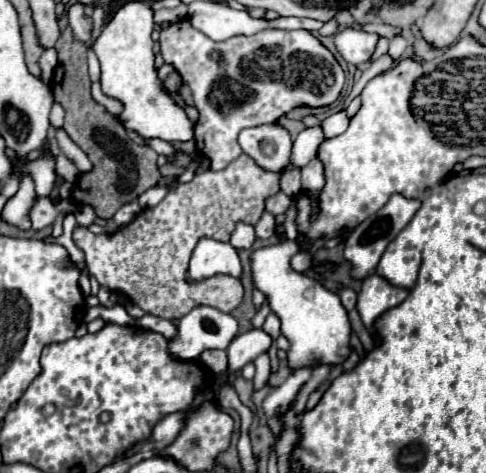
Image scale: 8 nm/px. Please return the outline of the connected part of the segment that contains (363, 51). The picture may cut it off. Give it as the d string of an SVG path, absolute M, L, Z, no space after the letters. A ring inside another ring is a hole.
M346 27L336 33L336 49L350 65L360 65L372 57L378 39L380 37L376 33L366 33L356 27Z

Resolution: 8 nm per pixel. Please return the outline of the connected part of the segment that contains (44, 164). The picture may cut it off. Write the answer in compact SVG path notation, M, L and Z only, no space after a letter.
M40 157L38 161L30 161L24 165L26 171L32 173L34 183L36 183L36 193L38 197L50 195L54 181L56 181L56 167L54 167L54 157Z

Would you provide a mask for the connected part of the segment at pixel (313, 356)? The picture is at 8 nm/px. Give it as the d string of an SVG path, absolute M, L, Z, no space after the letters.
M298 233L292 241L280 241L276 245L264 247L252 253L254 285L270 299L272 311L282 321L282 335L288 337L288 363L290 367L302 367L312 361L318 363L340 363L338 349L348 345L350 321L340 303L340 297L324 289L318 281L308 275L296 273L290 267L290 257L300 251L304 243L310 243L306 233Z

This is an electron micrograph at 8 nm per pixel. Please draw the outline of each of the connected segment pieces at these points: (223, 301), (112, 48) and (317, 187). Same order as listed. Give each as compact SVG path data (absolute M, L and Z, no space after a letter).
M240 155L236 161L232 161L226 169L222 171L202 171L196 173L190 183L180 183L174 187L154 209L142 211L130 225L118 229L116 233L92 233L88 227L76 227L74 229L74 243L78 249L84 251L84 261L86 269L96 277L96 281L110 291L122 293L128 299L132 299L138 307L142 307L146 313L176 321L182 319L190 309L198 305L208 305L214 309L220 309L224 313L234 311L242 299L244 299L244 287L240 279L232 275L214 275L204 281L188 281L186 279L186 269L188 269L188 259L202 237L218 239L218 241L230 241L230 235L236 227L236 223L244 221L248 225L256 225L262 213L266 211L266 199L276 195L278 189L278 175L276 173L266 173L264 169L258 169L254 161L248 155Z
M128 1L122 5L116 15L108 21L102 35L94 43L94 53L100 61L100 85L102 93L118 99L124 109L118 115L122 125L138 131L146 139L162 139L168 143L192 141L194 139L194 123L188 119L184 107L180 107L164 89L164 81L158 77L158 69L154 63L152 51L152 9L144 1Z
M314 157L304 169L302 169L302 191L310 197L312 201L312 215L310 219L316 221L318 219L318 211L320 211L320 193L324 189L326 177L324 177L324 165L318 157Z

